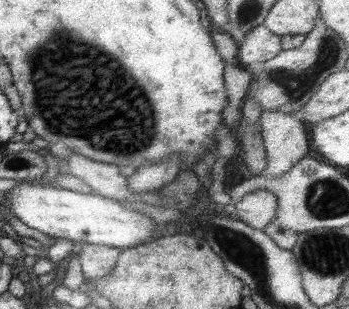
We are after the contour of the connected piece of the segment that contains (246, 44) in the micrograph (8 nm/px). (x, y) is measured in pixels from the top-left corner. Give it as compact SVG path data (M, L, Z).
M262 25L255 26L238 46L237 54L243 65L268 61L281 52L281 37L273 35Z

